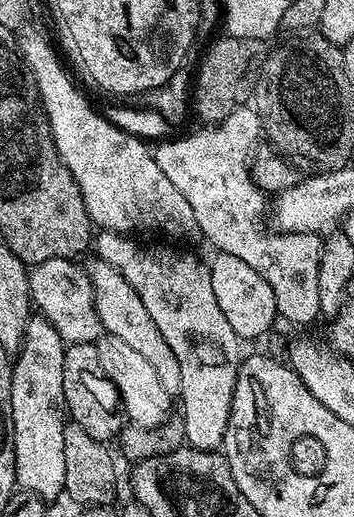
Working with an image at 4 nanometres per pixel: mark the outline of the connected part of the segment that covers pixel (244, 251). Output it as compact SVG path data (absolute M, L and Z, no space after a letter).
M246 104L223 121L201 129L205 130L155 146L159 168L163 168L167 180L171 180L171 184L183 192L187 204L191 204L203 238L218 246L216 249L220 253L239 256L239 260L255 268L255 272L271 284L277 313L282 319L298 322L301 326L315 321L321 314L319 260L323 238L320 233L274 232L267 225L267 198L253 182L251 169L253 151L263 138L257 111Z

